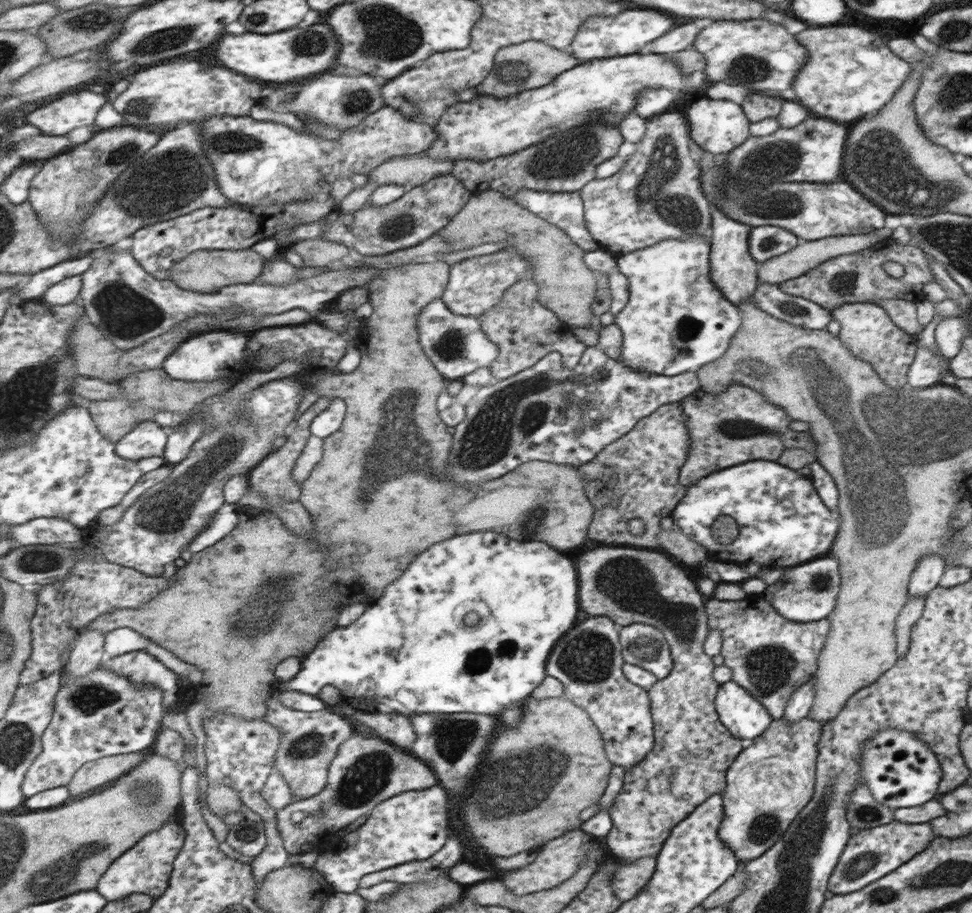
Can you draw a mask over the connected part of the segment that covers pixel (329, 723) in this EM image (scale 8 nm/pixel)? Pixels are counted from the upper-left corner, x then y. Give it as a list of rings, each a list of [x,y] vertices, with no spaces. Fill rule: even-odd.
[[[278,685],[268,702],[269,713],[265,720],[283,728],[284,742],[276,759],[275,770],[287,777],[295,793],[295,800],[308,799],[319,795],[327,788],[331,766],[339,755],[344,743],[354,735],[354,723],[347,716],[322,710],[304,712],[286,706],[279,697],[286,691]]]

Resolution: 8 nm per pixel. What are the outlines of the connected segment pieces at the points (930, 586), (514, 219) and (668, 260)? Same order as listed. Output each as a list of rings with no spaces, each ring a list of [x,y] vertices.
[[[939,554],[924,555],[911,576],[911,598],[926,598],[939,585],[947,566]]]
[[[492,189],[472,194],[466,206],[437,234],[464,249],[508,240],[508,246],[502,250],[524,252],[524,256],[532,260],[532,280],[540,288],[536,298],[540,305],[552,310],[562,322],[574,328],[592,326],[594,318],[590,314],[590,304],[596,294],[596,278],[585,260],[586,251],[562,228],[541,219],[512,198]]]
[[[694,235],[687,239],[666,239],[663,242],[653,244],[651,247],[643,248],[640,251],[629,252],[626,255],[617,256],[617,266],[619,271],[627,276],[629,280],[629,301],[626,306],[615,315],[615,324],[622,331],[623,334],[623,347],[621,358],[625,365],[637,371],[646,371],[653,373],[660,373],[664,376],[676,376],[688,371],[698,371],[700,367],[716,360],[721,357],[730,344],[730,338],[736,334],[736,330],[742,322],[742,315],[739,307],[732,301],[729,301],[727,297],[723,295],[723,292],[719,289],[718,285],[711,279],[711,243],[710,240],[706,240],[704,236]]]

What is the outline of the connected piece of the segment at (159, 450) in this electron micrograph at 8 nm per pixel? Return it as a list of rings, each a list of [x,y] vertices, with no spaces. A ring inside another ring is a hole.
[[[156,420],[139,424],[118,443],[120,456],[134,461],[165,457],[170,431]]]

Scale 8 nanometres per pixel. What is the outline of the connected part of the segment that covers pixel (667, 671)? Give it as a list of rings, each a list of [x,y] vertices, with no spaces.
[[[642,622],[626,625],[619,632],[619,640],[626,664],[652,672],[657,680],[672,676],[675,670],[672,647],[659,628]]]

